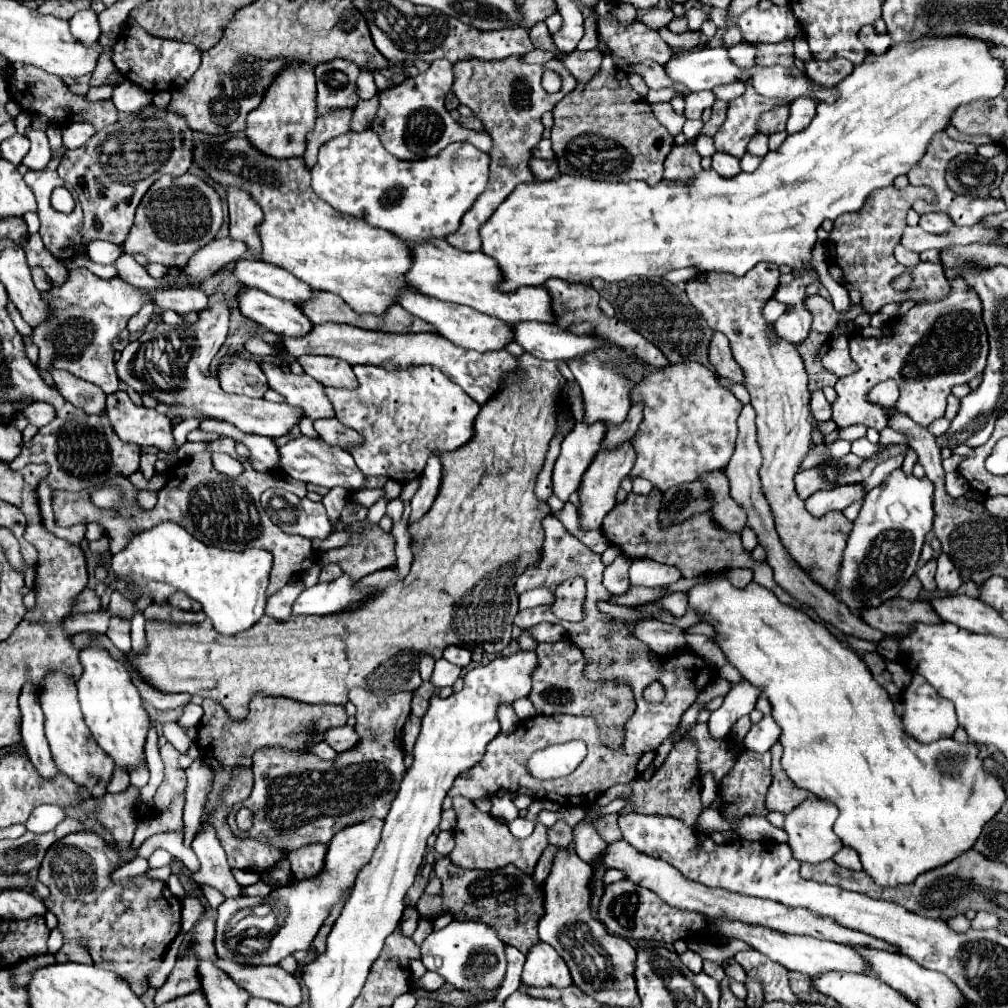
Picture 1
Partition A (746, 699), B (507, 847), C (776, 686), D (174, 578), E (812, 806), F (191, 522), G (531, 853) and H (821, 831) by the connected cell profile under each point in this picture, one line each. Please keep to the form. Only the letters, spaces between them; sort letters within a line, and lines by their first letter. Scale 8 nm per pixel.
A
B G
C
D
E H
F

